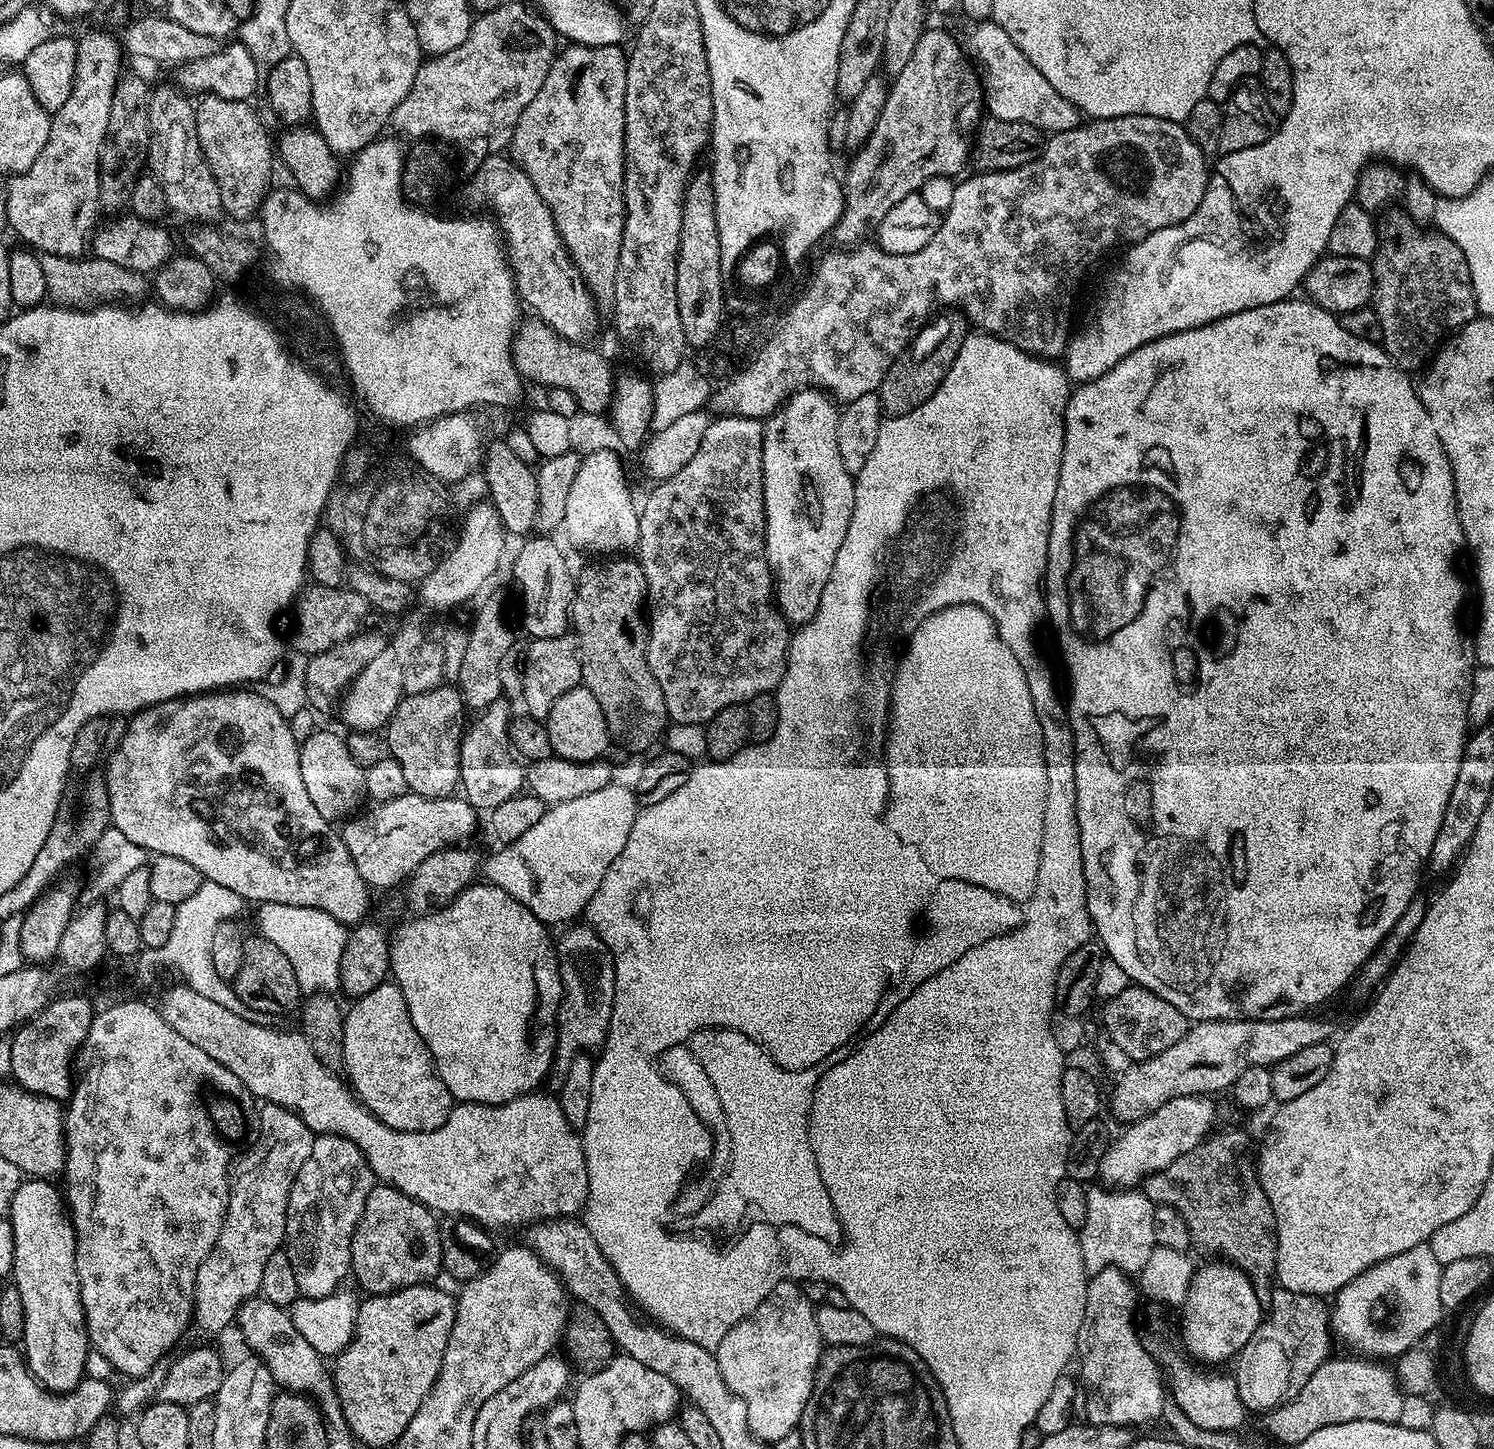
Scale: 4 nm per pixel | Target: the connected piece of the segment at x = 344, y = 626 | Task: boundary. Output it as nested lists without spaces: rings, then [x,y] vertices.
[[[315,582],[309,583],[294,601],[296,621],[292,624],[292,644],[299,655],[309,658],[330,650],[334,645],[361,631],[360,623],[370,613],[370,606],[362,594],[347,586],[331,588]]]

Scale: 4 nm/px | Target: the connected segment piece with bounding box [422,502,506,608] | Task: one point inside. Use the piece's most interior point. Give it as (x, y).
(476, 557)

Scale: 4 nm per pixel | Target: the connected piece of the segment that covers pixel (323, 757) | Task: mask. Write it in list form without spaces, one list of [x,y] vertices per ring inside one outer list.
[[[320,730],[301,741],[299,769],[310,800],[317,807],[318,814],[326,818],[328,823],[351,817],[359,809],[357,807],[361,800],[363,802],[365,799],[364,769],[350,758],[347,741],[334,732]]]

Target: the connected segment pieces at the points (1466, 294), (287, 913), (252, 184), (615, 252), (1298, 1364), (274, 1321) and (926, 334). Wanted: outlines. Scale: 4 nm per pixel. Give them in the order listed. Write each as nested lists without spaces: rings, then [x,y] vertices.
[[[1404,210],[1392,211],[1385,211],[1384,221],[1379,221],[1380,246],[1370,261],[1376,279],[1374,307],[1378,314],[1378,322],[1382,322],[1384,351],[1393,364],[1412,374],[1415,373],[1415,368],[1423,369],[1429,363],[1430,357],[1445,337],[1477,319],[1476,295],[1472,289],[1470,266],[1466,266],[1466,258],[1462,250],[1458,250],[1455,242],[1449,236],[1443,236],[1439,230],[1423,232],[1425,229]]]
[[[261,904],[260,932],[294,966],[298,986],[304,994],[332,994],[340,986],[340,963],[346,939],[345,925],[339,924],[330,914],[317,908],[306,906],[286,906],[285,904]]]
[[[207,94],[199,97],[195,105],[196,129],[198,142],[202,146],[202,154],[218,182],[218,194],[222,194],[222,206],[225,213],[236,220],[248,220],[255,217],[264,205],[264,198],[270,191],[268,183],[272,180],[272,160],[274,164],[274,140],[268,137],[260,116],[251,107],[251,103],[243,100],[227,100]]]
[[[572,44],[561,51],[550,66],[546,82],[534,100],[521,112],[513,130],[511,159],[534,182],[534,190],[546,202],[558,226],[564,247],[593,300],[615,301],[618,258],[622,254],[622,234],[626,222],[624,201],[624,127],[626,126],[626,72],[628,57],[620,46],[587,48]]]
[[[1276,1286],[1271,1292],[1272,1309],[1269,1312],[1267,1309],[1250,1342],[1246,1342],[1234,1360],[1236,1392],[1252,1414],[1267,1414],[1290,1403],[1333,1355],[1334,1333],[1329,1305],[1321,1297],[1298,1294],[1289,1288]]]
[[[255,1296],[242,1304],[234,1322],[237,1330],[239,1328],[243,1338],[251,1347],[249,1349],[270,1370],[272,1381],[277,1387],[281,1384],[288,1384],[294,1388],[310,1386],[326,1402],[326,1414],[328,1418],[332,1418],[328,1420],[330,1426],[342,1428],[342,1418],[336,1420],[336,1412],[338,1412],[336,1396],[330,1390],[330,1384],[322,1382],[322,1368],[320,1368],[322,1356],[317,1354],[317,1351],[310,1346],[310,1342],[307,1342],[306,1338],[295,1329],[287,1309],[276,1306],[264,1297]]]
[[[944,310],[933,315],[916,333],[916,337],[908,344],[908,349],[892,363],[890,370],[886,370],[886,378],[882,378],[878,389],[881,409],[888,416],[901,416],[927,402],[946,378],[950,366],[956,361],[958,350],[962,350],[962,342],[968,335],[970,321],[963,312]]]

